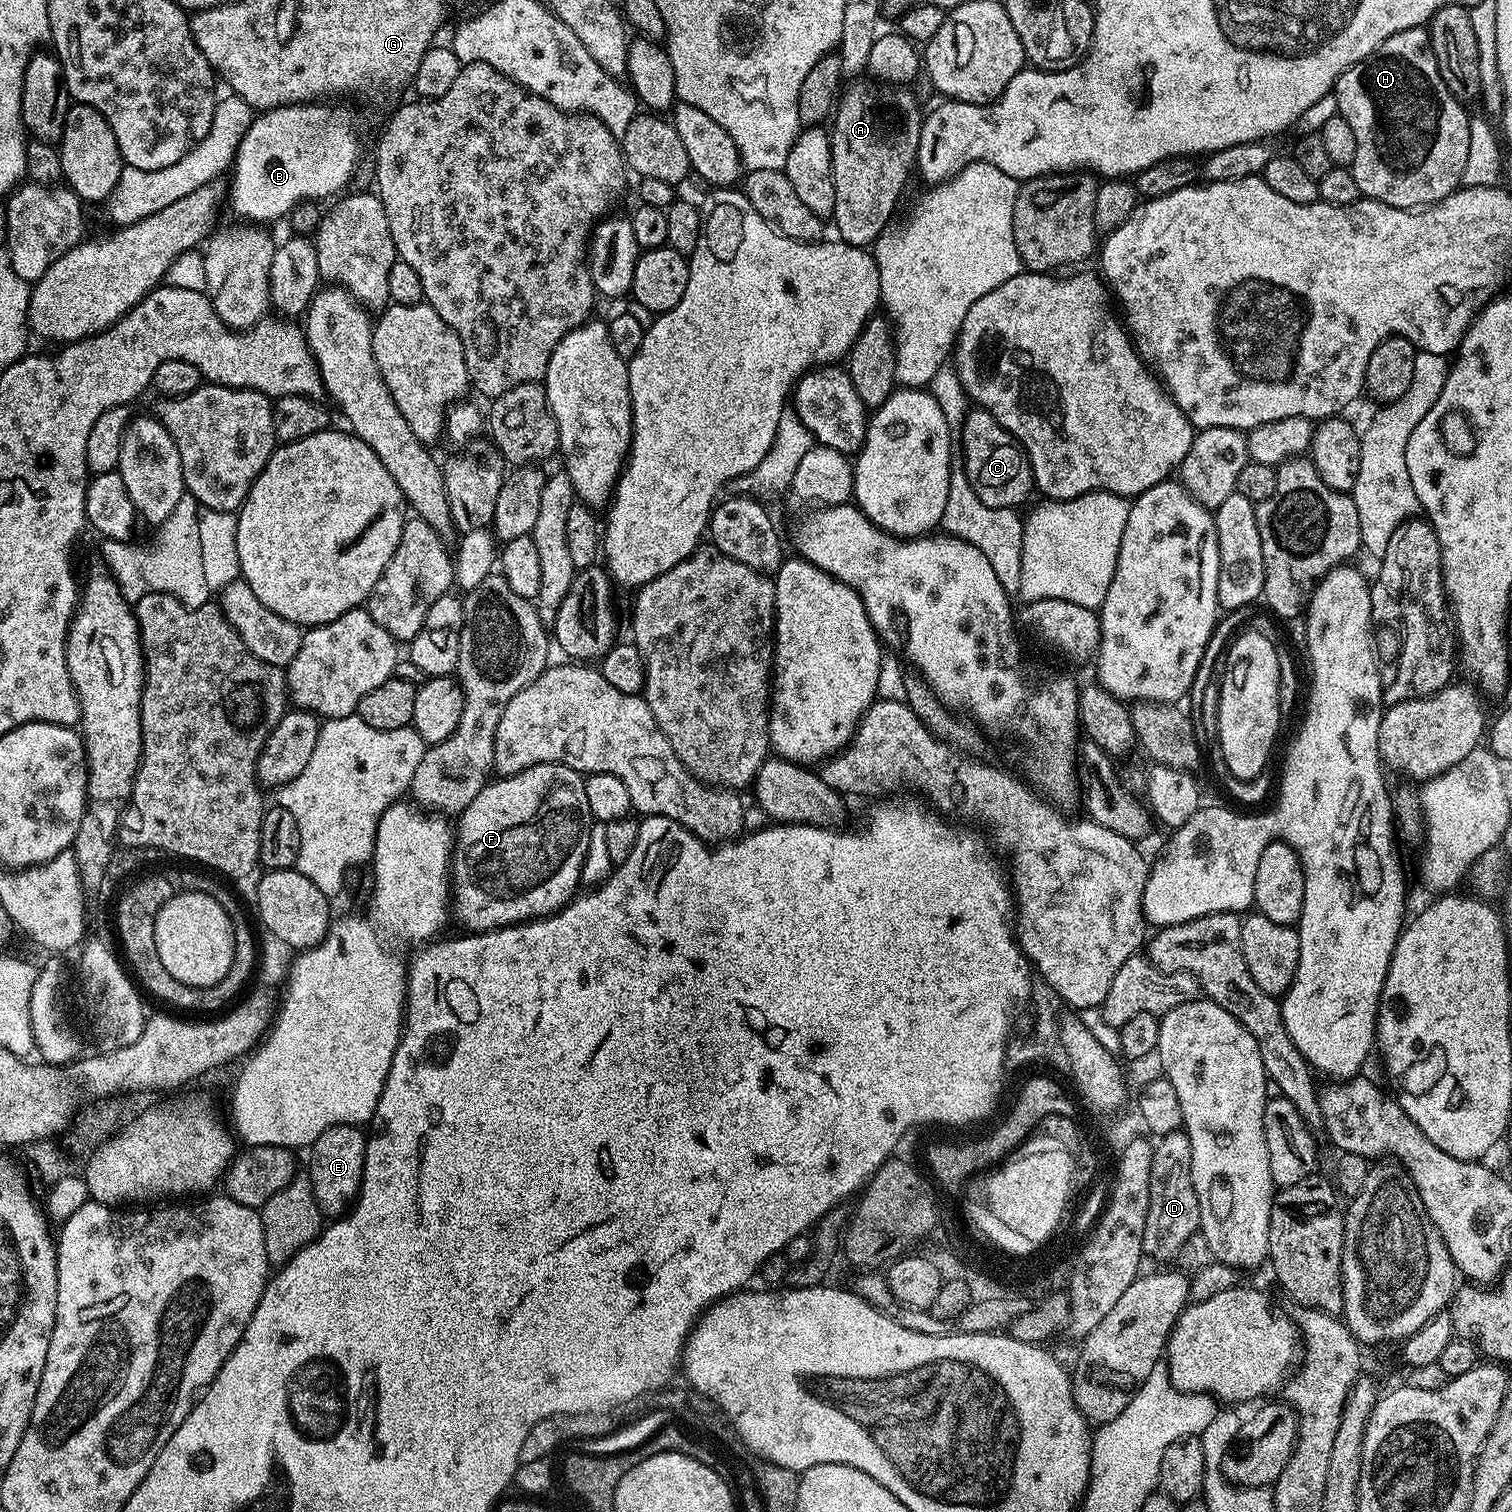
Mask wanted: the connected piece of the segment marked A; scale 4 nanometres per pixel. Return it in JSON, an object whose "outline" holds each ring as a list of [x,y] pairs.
{"outline":[[[860,78],[843,89],[838,103],[834,109],[834,115],[830,120],[830,135],[832,137],[832,177],[834,178],[834,214],[830,217],[831,223],[836,223],[836,232],[841,241],[852,244],[855,248],[868,248],[875,245],[876,240],[889,227],[888,219],[896,212],[896,203],[900,200],[900,195],[904,192],[904,187],[908,184],[908,179],[914,176],[916,168],[916,155],[918,154],[918,138],[922,134],[925,113],[920,112],[920,104],[916,101],[916,96],[908,86],[897,86],[887,82],[877,82],[872,78]]]}

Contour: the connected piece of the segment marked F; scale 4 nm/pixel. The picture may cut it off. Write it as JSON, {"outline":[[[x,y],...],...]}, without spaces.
{"outline":[[[539,764],[530,766],[513,776],[500,776],[484,785],[478,798],[474,798],[474,802],[470,802],[470,806],[466,806],[466,810],[460,813],[458,823],[454,828],[454,851],[450,876],[454,881],[454,920],[455,923],[457,920],[464,927],[461,929],[475,934],[490,932],[493,928],[506,928],[510,924],[519,924],[541,916],[550,916],[554,912],[559,912],[569,900],[573,899],[574,893],[577,891],[575,888],[578,888],[580,884],[580,867],[586,858],[586,850],[594,823],[590,814],[590,806],[586,803],[584,776],[581,773],[575,772],[565,764]]]}

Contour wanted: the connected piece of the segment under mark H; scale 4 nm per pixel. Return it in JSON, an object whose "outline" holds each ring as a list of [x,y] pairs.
{"outline":[[[1427,27],[1402,30],[1386,38],[1374,54],[1340,75],[1334,89],[1335,96],[1335,111],[1346,118],[1358,142],[1351,169],[1361,197],[1395,208],[1423,210],[1445,200],[1461,187],[1469,151],[1470,116],[1464,113],[1465,105],[1450,94],[1446,82],[1442,82],[1442,74],[1438,74],[1438,62],[1430,46]]]}

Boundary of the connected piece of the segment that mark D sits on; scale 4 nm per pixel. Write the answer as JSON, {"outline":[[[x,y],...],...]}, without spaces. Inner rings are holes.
{"outline":[[[1181,1130],[1166,1134],[1155,1141],[1150,1170],[1150,1206],[1146,1214],[1146,1230],[1142,1238],[1145,1257],[1152,1260],[1168,1260],[1180,1252],[1180,1247],[1200,1226],[1198,1194],[1194,1194],[1194,1178],[1190,1178],[1190,1138]]]}

